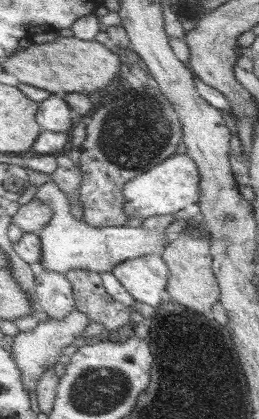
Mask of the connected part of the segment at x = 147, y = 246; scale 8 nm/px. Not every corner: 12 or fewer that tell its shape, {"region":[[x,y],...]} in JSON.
{"region":[[52,181],[33,198],[51,210],[42,272],[110,273],[181,237],[140,227],[88,226]]}

